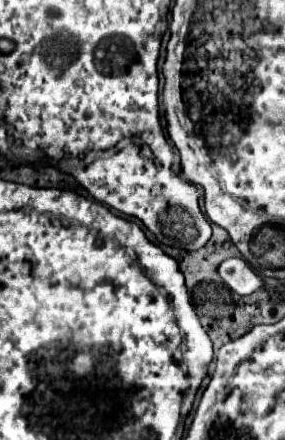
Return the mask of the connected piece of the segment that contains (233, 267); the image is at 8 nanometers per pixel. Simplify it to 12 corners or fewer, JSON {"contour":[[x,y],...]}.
{"contour":[[241,257],[219,265],[219,275],[237,295],[263,287],[261,277]]}

